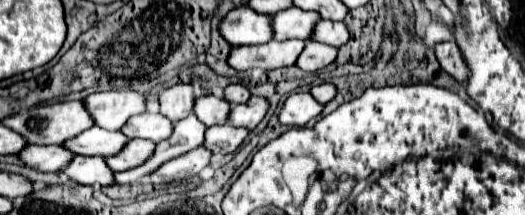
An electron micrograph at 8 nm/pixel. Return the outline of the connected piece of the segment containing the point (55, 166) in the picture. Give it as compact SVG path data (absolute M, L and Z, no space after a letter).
M27 146L19 152L21 160L39 172L61 172L73 160L73 152L63 146Z

